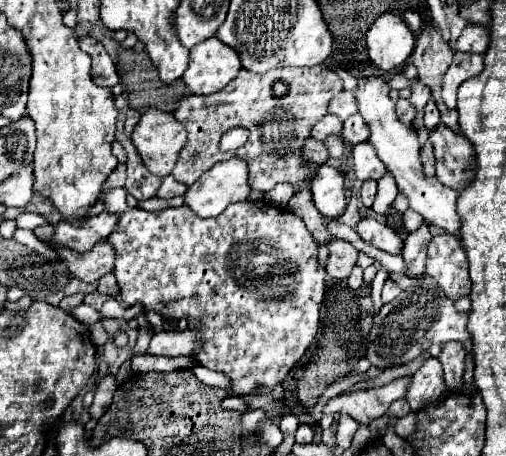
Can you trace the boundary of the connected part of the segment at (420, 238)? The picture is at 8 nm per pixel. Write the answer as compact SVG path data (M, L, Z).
M423 224L419 230L407 234L405 248L403 248L403 260L407 268L407 276L423 276L425 274L425 260L427 260L427 246L431 242L429 224Z

